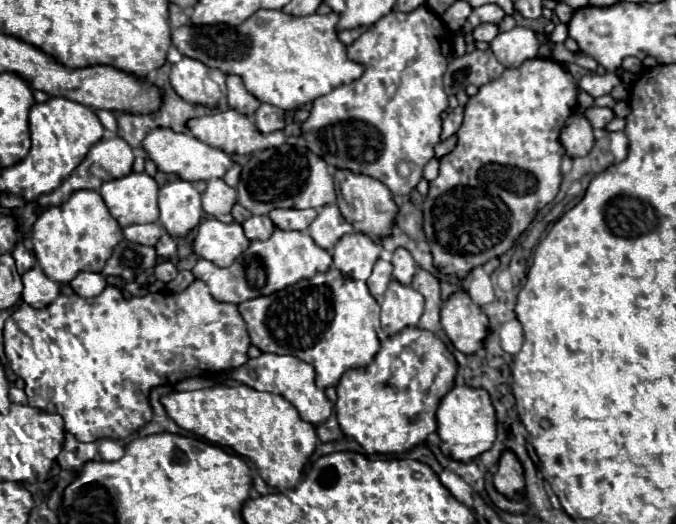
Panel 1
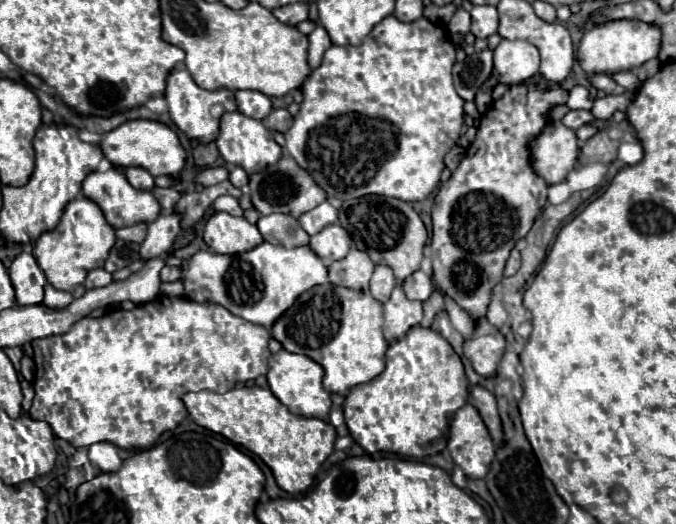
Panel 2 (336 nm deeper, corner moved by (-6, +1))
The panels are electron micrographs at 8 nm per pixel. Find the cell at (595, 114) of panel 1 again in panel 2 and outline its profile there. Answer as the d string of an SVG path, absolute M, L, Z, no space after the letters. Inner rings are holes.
M568 111L564 117L562 117L562 123L570 129L578 129L580 125L586 125L590 123L594 117L590 111Z

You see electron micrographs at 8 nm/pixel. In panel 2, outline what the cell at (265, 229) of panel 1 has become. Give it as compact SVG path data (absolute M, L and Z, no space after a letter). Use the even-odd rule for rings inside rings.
M272 213L266 217L260 217L260 221L256 223L264 241L270 241L274 245L282 245L282 247L300 247L300 245L308 245L310 235L300 227L300 223L284 213Z

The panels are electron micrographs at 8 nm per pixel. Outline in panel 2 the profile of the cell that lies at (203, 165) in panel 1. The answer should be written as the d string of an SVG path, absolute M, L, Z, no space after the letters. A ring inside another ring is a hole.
M128 121L116 127L114 131L106 133L98 143L98 147L114 167L122 167L122 169L142 167L150 171L154 177L158 175L178 177L184 169L184 159L186 159L186 153L178 141L178 135L170 127L158 121Z

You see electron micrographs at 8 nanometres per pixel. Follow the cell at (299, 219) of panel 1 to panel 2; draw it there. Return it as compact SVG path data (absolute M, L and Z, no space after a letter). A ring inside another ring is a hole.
M328 201L320 203L318 207L314 207L312 211L304 213L300 219L300 225L302 229L308 233L308 235L316 235L320 233L324 227L332 225L332 223L338 223L338 209L334 209Z

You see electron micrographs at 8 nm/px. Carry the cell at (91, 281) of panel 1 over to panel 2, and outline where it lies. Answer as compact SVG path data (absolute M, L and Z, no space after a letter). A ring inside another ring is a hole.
M92 269L84 281L86 289L96 289L96 287L106 287L112 283L112 275L106 273L106 269Z

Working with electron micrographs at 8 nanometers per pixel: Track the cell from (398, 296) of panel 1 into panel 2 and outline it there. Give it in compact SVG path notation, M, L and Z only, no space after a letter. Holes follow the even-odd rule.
M396 287L390 299L384 303L384 329L388 337L402 339L406 331L422 321L422 303L412 301L404 295L400 287Z

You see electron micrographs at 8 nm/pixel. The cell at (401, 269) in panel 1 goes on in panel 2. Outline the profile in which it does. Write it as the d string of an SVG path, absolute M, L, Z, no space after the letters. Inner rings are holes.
M424 271L412 273L412 275L402 283L402 289L404 289L406 297L416 299L416 301L426 301L426 299L432 295L432 291L434 291L432 281L430 281L430 277L428 277Z

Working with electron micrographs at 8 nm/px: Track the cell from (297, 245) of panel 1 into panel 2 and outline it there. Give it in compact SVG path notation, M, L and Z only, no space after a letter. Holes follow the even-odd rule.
M262 243L252 251L246 251L242 255L218 255L214 251L198 251L196 255L190 257L188 261L188 271L182 277L184 283L184 293L188 299L196 303L216 303L226 307L230 313L236 317L242 317L254 325L262 325L270 329L276 319L294 305L294 301L314 285L322 285L328 281L328 269L324 261L310 249L310 247L294 247L286 249L282 245L272 245L272 243Z

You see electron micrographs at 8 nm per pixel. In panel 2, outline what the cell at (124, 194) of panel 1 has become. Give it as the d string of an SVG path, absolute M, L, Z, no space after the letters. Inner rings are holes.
M108 169L108 171L92 171L84 183L82 183L82 193L84 197L92 199L104 213L106 221L110 227L114 229L120 229L120 227L126 227L126 225L134 225L138 221L142 223L152 223L158 215L160 215L160 205L158 201L154 199L154 195L150 191L140 191L140 189L134 189L126 175L120 173L118 169Z

